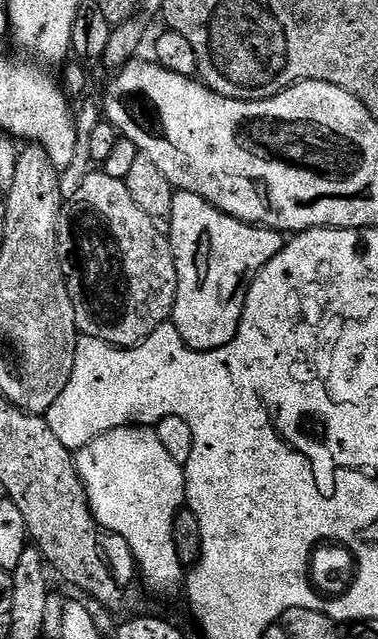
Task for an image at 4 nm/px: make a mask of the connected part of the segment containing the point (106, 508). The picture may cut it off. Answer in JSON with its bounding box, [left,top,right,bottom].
[75,426,185,592]

